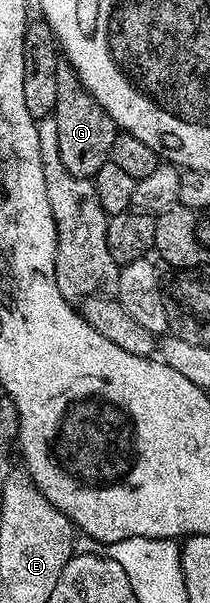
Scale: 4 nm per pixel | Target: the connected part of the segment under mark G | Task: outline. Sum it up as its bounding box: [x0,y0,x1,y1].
[51,61,119,179]

